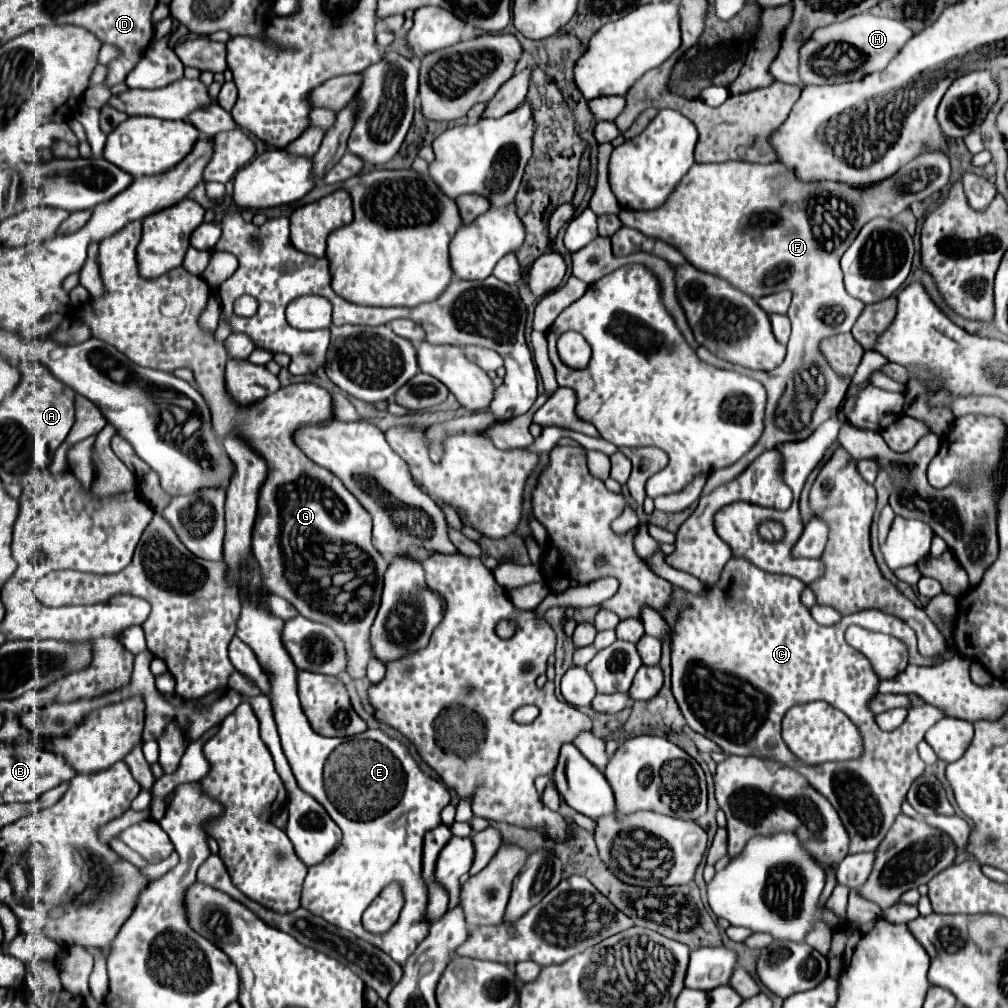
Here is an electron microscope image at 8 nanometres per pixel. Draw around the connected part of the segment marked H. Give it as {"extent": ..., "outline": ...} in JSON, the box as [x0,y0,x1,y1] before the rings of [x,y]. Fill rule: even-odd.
{"extent":[800,13,914,85],"outline":[[[870,13],[854,15],[846,21],[830,23],[826,27],[818,27],[810,39],[800,47],[800,81],[804,85],[828,85],[828,83],[844,83],[858,81],[860,77],[884,69],[888,61],[900,51],[904,41],[908,41],[914,33],[896,19],[876,17]]]}

